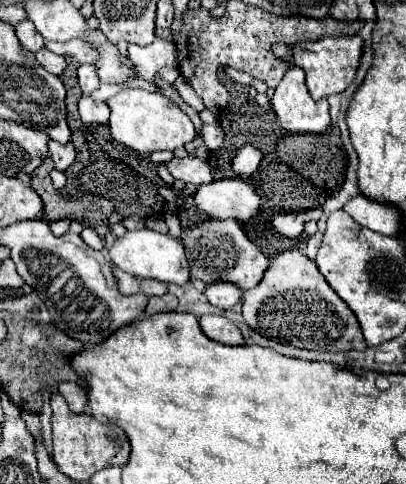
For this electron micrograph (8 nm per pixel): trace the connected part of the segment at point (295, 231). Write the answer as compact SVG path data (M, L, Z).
M321 207L295 213L278 213L272 217L272 227L276 233L288 239L296 239L303 233L306 221L318 221L320 217L322 217Z

